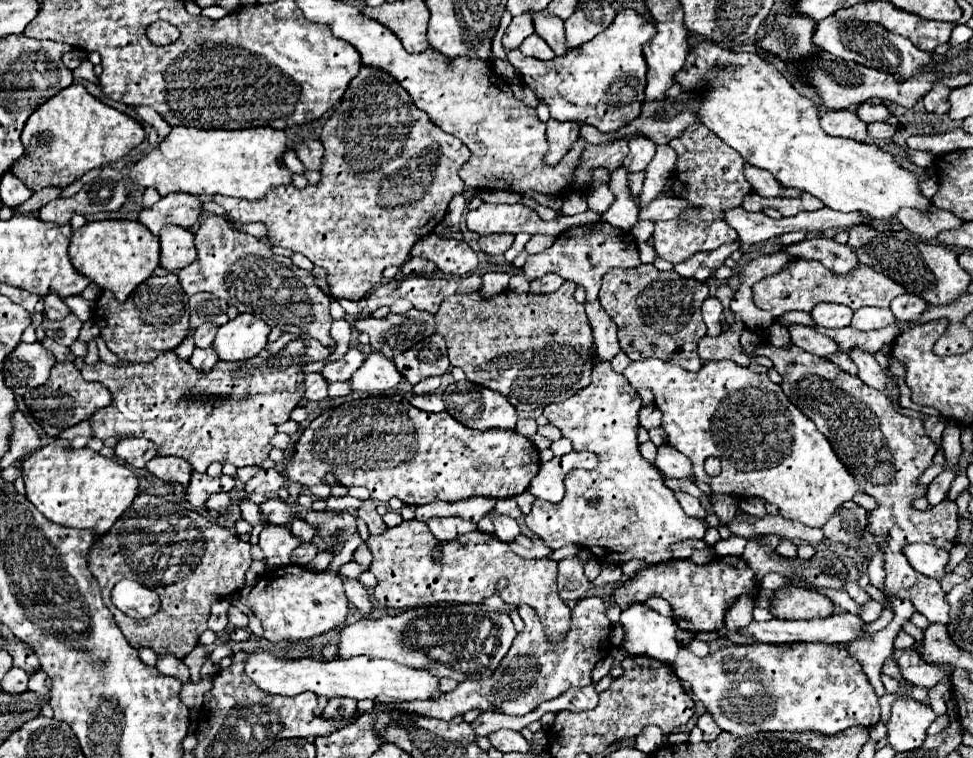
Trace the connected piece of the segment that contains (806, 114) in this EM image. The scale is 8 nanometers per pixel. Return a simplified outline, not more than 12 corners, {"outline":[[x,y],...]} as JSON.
{"outline":[[691,47],[675,81],[749,165],[831,209],[921,211],[915,173],[825,135],[757,53]]}

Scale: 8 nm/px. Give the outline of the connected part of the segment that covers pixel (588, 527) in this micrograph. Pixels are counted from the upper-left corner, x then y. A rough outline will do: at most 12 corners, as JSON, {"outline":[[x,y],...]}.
{"outline":[[611,363],[543,409],[593,471],[533,501],[525,525],[547,547],[603,565],[669,561],[703,539],[639,455],[641,399]]}

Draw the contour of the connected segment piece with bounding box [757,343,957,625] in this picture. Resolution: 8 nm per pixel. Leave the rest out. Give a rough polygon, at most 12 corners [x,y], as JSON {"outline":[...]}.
{"outline":[[761,343],[785,395],[865,493],[885,595],[949,623],[907,543],[950,551],[957,503],[927,513],[923,421],[799,347]]}

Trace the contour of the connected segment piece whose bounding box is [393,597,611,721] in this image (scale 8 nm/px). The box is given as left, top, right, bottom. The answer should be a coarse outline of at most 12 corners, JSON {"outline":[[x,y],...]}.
{"outline":[[599,597],[551,643],[533,607],[491,677],[463,681],[401,713],[451,721],[467,711],[525,715],[591,685],[609,653]]}

